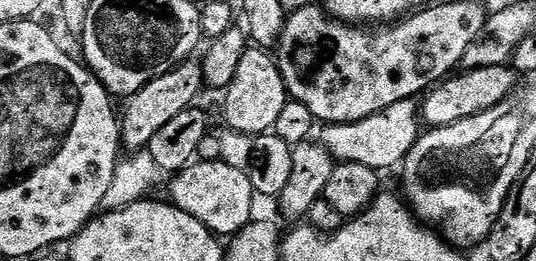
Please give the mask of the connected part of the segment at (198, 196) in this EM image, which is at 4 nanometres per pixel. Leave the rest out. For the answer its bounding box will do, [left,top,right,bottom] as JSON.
[170,159,257,237]

